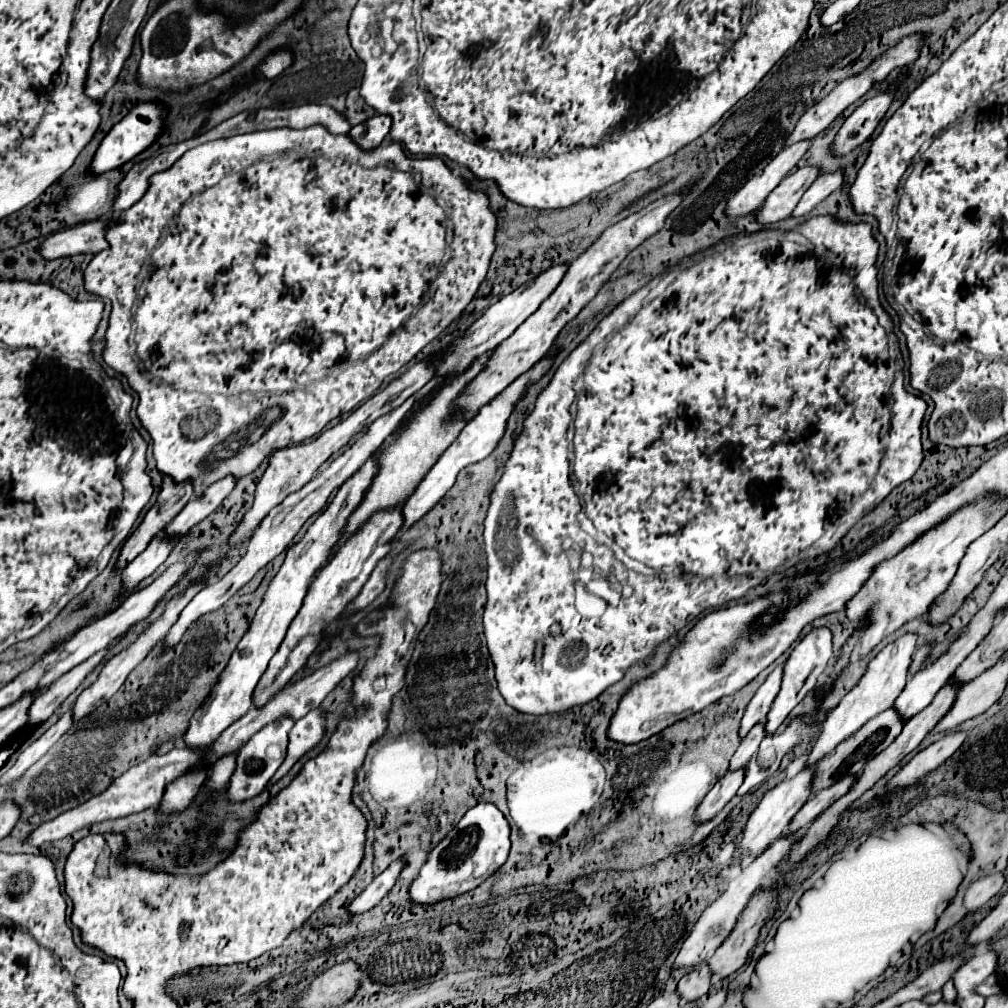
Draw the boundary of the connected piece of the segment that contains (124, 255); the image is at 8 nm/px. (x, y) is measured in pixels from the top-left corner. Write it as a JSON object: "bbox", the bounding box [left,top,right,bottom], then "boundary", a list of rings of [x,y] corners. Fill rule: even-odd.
{"bbox":[85,125,497,493],"boundary":[[[315,125],[315,127],[307,127],[307,129],[287,129],[287,127],[281,127],[281,129],[267,129],[267,131],[255,131],[255,133],[245,133],[245,135],[235,135],[235,137],[227,137],[227,139],[219,139],[219,141],[211,141],[211,143],[205,143],[205,145],[199,145],[199,147],[193,147],[193,149],[189,149],[171,169],[167,169],[167,171],[163,171],[163,173],[159,173],[159,175],[153,175],[151,177],[151,187],[149,187],[149,191],[147,191],[147,195],[139,201],[139,203],[135,203],[131,209],[127,209],[127,211],[123,211],[121,213],[121,223],[119,225],[111,225],[109,227],[109,231],[107,231],[107,241],[109,241],[109,249],[105,249],[105,251],[101,251],[101,253],[97,253],[93,259],[91,259],[91,263],[87,265],[87,269],[85,269],[85,289],[87,291],[91,291],[91,293],[95,293],[95,295],[99,295],[99,297],[107,297],[107,299],[111,299],[111,303],[113,303],[113,311],[111,311],[111,319],[109,319],[109,329],[107,329],[107,347],[105,347],[105,351],[103,351],[103,359],[105,359],[105,363],[109,365],[109,367],[113,367],[115,371],[119,371],[119,373],[123,373],[127,379],[129,379],[129,385],[139,393],[139,407],[137,407],[137,415],[139,415],[139,419],[141,419],[141,425],[149,431],[149,435],[151,435],[151,439],[153,439],[153,455],[155,455],[155,461],[157,461],[157,469],[161,471],[161,473],[167,473],[167,475],[171,475],[175,481],[183,481],[183,479],[187,479],[187,477],[191,477],[193,479],[193,487],[195,487],[195,493],[201,493],[203,491],[203,487],[207,487],[207,485],[211,485],[213,481],[217,481],[217,479],[221,479],[221,477],[225,477],[227,473],[233,473],[235,477],[243,477],[243,475],[247,475],[247,473],[251,473],[251,471],[255,471],[257,467],[259,467],[259,463],[265,459],[265,457],[269,457],[273,451],[277,451],[277,449],[283,449],[283,447],[287,447],[287,445],[293,445],[293,443],[301,443],[301,441],[305,441],[305,439],[309,439],[309,437],[313,437],[313,435],[317,435],[329,421],[333,421],[333,419],[339,419],[339,417],[343,417],[343,415],[347,415],[351,409],[355,409],[361,401],[365,401],[365,399],[369,399],[379,387],[381,387],[381,383],[389,377],[389,375],[393,375],[393,373],[397,373],[403,365],[407,365],[427,343],[431,343],[455,317],[459,317],[459,313],[469,305],[469,301],[475,297],[475,293],[477,293],[477,287],[479,287],[479,283],[485,279],[485,275],[487,275],[487,267],[489,267],[489,259],[491,259],[491,255],[493,255],[493,251],[495,251],[495,243],[493,243],[493,237],[495,237],[495,227],[497,227],[497,219],[495,219],[495,215],[493,215],[493,211],[489,209],[489,199],[483,195],[483,193],[477,193],[477,191],[469,191],[467,187],[465,187],[465,183],[463,183],[463,179],[461,177],[455,177],[447,167],[445,167],[445,163],[439,159],[439,157],[421,157],[421,159],[417,159],[417,157],[407,157],[405,153],[403,153],[403,149],[397,145],[397,143],[391,143],[391,145],[381,145],[381,147],[377,147],[375,151],[361,151],[355,143],[351,143],[351,139],[347,137],[347,135],[331,135],[325,127],[321,127],[321,125]],[[389,163],[395,163],[395,167],[397,169],[401,169],[401,171],[395,171],[395,169],[389,169],[389,167],[383,167],[383,165],[389,165]],[[407,173],[411,173],[411,175],[421,175],[421,185],[435,197],[431,197],[429,193],[425,193],[425,191],[421,191],[419,189],[419,185],[411,179],[411,175],[407,175]],[[141,265],[143,265],[143,281],[141,283],[137,283],[137,277],[139,277],[139,271],[141,271]],[[179,421],[201,421],[201,423],[205,423],[205,425],[189,425],[189,423],[179,423]]]}

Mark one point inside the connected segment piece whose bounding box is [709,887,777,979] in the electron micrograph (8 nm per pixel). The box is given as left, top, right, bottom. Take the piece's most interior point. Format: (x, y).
(733, 953)

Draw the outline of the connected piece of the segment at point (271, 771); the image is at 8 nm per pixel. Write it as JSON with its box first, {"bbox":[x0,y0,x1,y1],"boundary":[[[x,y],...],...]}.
{"bbox":[229,719,295,803],"boundary":[[[279,719],[279,723],[271,723],[271,727],[263,727],[263,731],[259,731],[259,735],[253,735],[251,743],[247,743],[247,747],[243,747],[239,751],[237,767],[235,767],[235,771],[231,775],[231,783],[229,783],[229,799],[233,803],[255,797],[267,787],[267,783],[275,775],[275,771],[281,767],[281,763],[287,755],[289,731],[291,731],[293,723],[295,723],[293,719]]]}

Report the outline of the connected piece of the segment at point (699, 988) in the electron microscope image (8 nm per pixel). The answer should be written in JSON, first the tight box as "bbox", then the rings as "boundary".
{"bbox":[677,967,711,1003],"boundary":[[[701,967],[701,971],[693,969],[685,977],[681,977],[677,985],[677,993],[681,1001],[689,1003],[689,1001],[697,1001],[699,997],[703,997],[709,991],[709,979],[711,979],[711,973],[705,967]]]}

